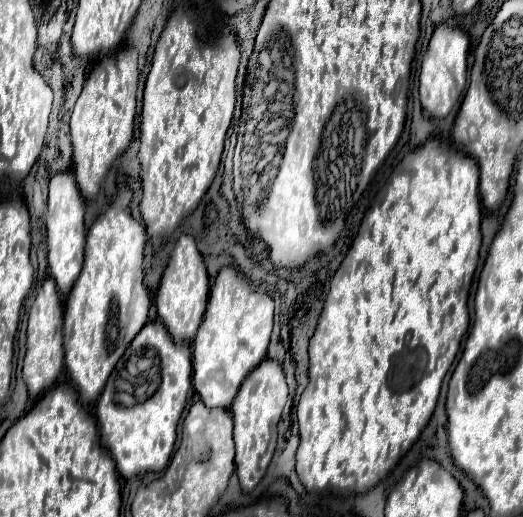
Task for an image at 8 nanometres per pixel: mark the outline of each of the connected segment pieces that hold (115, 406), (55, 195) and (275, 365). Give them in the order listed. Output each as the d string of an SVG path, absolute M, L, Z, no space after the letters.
M161 320L147 322L141 328L111 372L97 402L97 422L101 444L113 456L123 478L167 468L175 446L177 422L191 388L191 372L191 346L175 344Z
M71 172L55 174L49 182L49 210L47 210L47 260L49 274L57 282L57 290L67 296L83 268L83 248L85 248L85 202L79 194L75 178Z
M263 360L241 384L239 394L233 400L231 412L235 420L235 466L237 466L237 476L241 482L243 492L251 492L259 480L265 476L265 470L273 458L275 446L277 446L277 424L283 412L283 406L287 402L289 390L285 382L285 374L279 362L275 360Z

